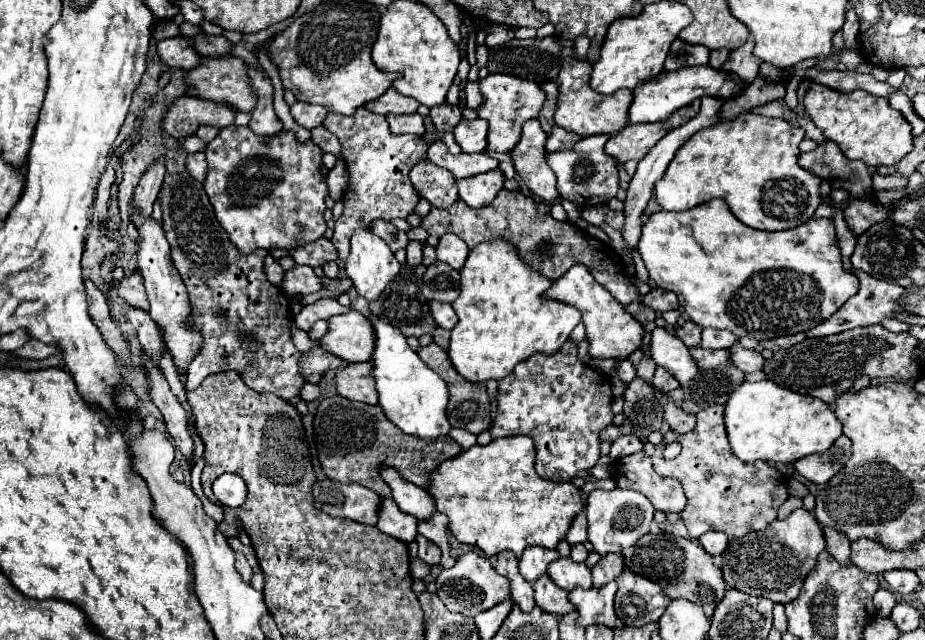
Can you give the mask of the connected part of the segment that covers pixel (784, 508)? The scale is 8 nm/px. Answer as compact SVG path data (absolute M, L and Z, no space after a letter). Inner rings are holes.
M788 498L788 500L780 506L780 510L778 510L778 520L788 518L788 514L794 512L794 510L798 510L798 508L802 508L802 500L800 500L800 498Z

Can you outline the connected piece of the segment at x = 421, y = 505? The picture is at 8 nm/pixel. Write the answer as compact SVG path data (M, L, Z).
M384 468L382 478L392 488L394 502L398 504L398 508L402 512L406 512L418 520L428 520L436 512L434 498L430 496L430 492L404 480L394 468Z

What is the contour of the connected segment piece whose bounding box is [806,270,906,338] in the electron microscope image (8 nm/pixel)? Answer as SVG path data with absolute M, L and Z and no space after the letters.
M854 270L854 274L860 280L860 290L858 294L854 294L834 316L830 316L826 322L818 324L816 328L808 330L806 336L812 338L824 338L830 334L840 334L846 330L852 330L856 326L870 326L870 324L880 324L884 318L894 318L894 312L904 312L902 310L902 298L906 296L906 288L884 282L884 280L874 280L874 276L866 276L866 272L858 272Z

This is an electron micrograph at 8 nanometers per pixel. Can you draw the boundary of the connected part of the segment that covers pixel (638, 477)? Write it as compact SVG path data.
M636 452L614 462L614 480L618 488L638 490L650 498L660 512L682 512L686 496L682 486L674 478L662 478L652 468L652 458L644 452Z

